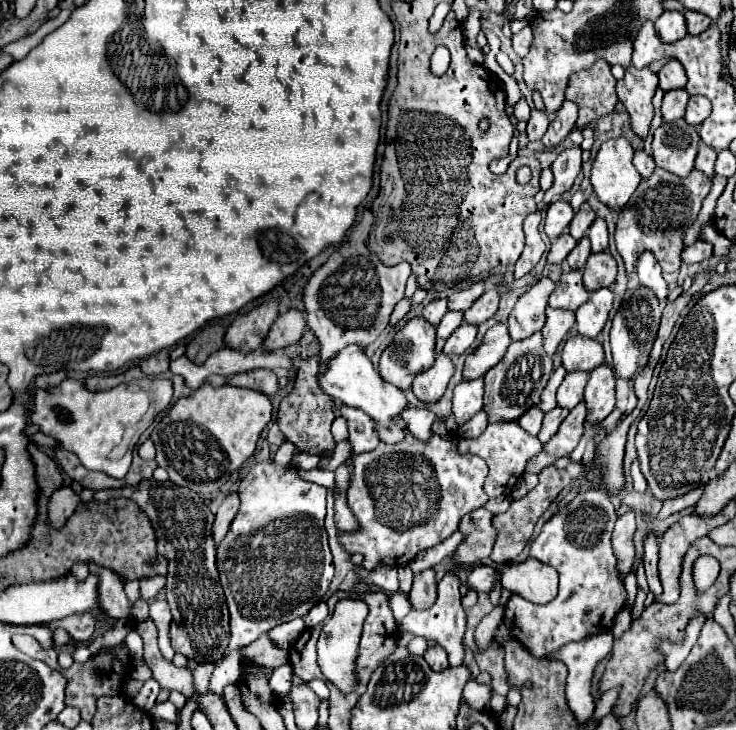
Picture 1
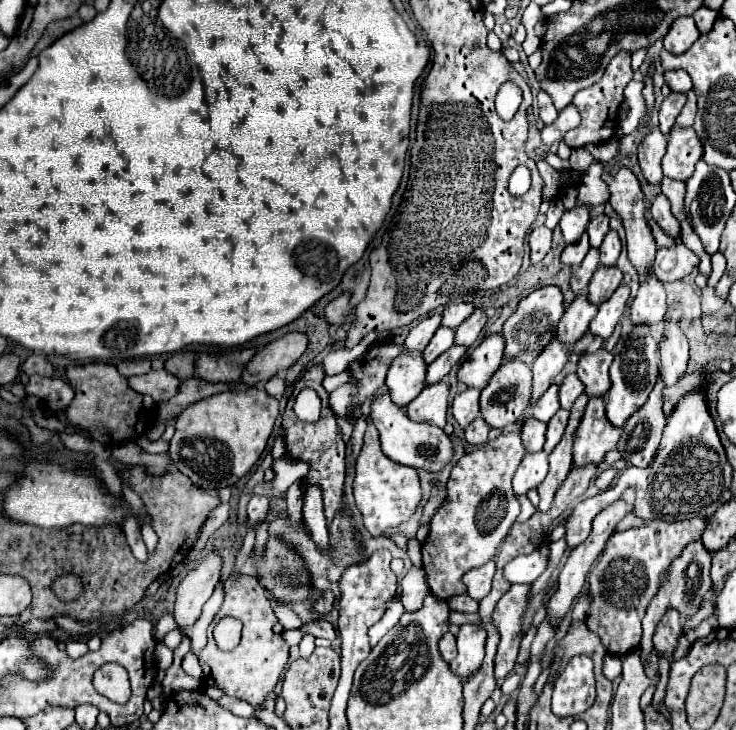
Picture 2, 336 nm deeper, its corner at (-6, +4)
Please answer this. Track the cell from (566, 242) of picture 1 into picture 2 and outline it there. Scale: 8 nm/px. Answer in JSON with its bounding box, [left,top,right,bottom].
[561,233,591,267]

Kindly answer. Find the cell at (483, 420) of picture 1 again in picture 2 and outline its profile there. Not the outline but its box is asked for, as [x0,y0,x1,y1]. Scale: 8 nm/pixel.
[465,417,491,445]

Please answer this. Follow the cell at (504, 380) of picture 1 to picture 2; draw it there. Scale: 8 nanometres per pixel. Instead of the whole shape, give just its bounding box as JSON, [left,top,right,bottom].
[481,359,533,429]

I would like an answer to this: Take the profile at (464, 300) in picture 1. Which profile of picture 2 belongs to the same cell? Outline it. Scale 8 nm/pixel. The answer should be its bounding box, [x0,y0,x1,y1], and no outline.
[441,303,473,327]

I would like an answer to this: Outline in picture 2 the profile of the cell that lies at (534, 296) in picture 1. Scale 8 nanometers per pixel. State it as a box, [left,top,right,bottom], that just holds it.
[503,285,565,365]

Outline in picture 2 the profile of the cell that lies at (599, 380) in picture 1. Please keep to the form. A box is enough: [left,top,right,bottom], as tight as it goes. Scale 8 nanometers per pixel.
[573,397,621,465]

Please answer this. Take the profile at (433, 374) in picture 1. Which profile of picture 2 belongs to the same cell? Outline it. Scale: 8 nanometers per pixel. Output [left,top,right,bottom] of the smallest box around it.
[407,381,449,427]

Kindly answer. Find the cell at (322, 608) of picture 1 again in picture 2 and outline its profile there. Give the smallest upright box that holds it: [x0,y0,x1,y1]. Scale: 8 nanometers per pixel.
[301,619,335,639]

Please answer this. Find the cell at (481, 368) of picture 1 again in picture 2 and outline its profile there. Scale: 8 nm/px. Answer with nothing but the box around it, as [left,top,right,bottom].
[457,333,505,389]

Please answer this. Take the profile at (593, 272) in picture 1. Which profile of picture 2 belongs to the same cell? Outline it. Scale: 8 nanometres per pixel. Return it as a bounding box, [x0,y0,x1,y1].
[589,265,623,305]

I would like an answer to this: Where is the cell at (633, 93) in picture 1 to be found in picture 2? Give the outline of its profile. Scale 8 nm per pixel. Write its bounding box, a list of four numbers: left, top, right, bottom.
[639,127,667,183]

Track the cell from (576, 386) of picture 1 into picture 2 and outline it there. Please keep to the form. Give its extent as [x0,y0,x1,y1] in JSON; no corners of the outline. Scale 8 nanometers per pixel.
[559,373,585,409]

